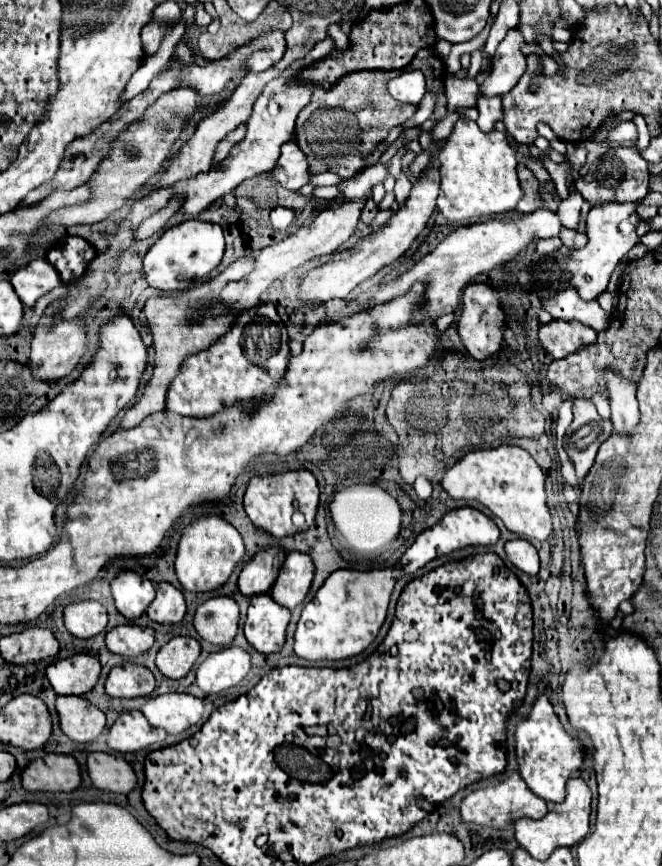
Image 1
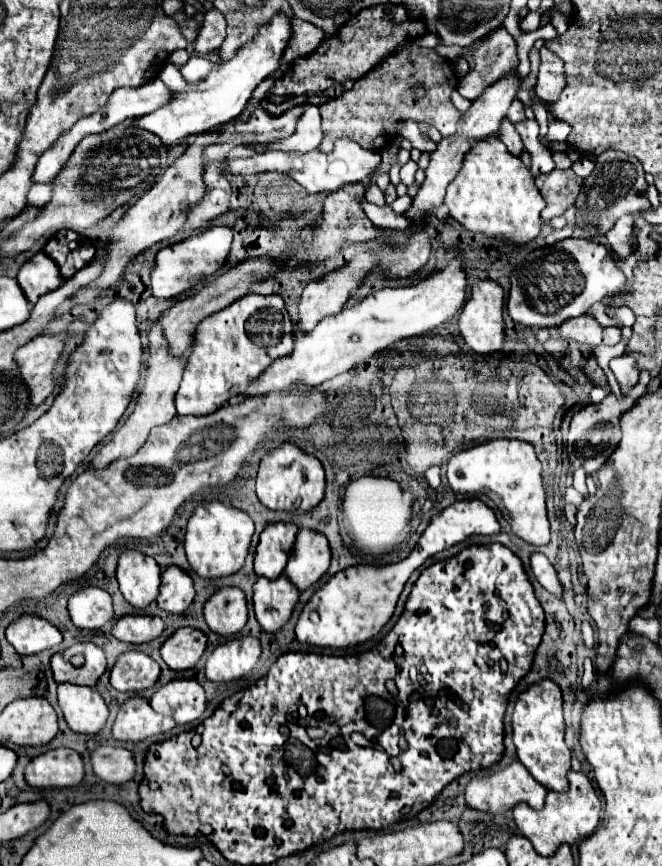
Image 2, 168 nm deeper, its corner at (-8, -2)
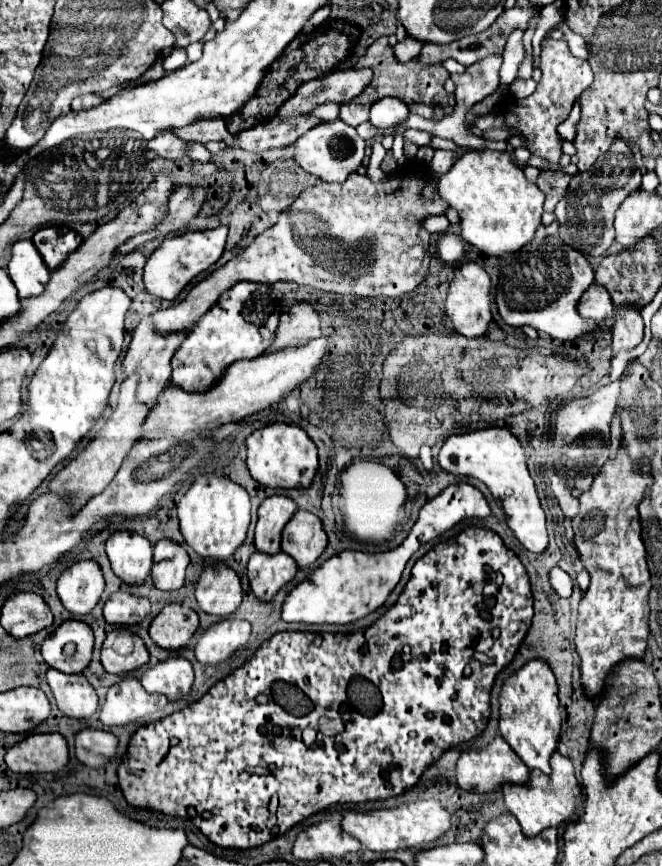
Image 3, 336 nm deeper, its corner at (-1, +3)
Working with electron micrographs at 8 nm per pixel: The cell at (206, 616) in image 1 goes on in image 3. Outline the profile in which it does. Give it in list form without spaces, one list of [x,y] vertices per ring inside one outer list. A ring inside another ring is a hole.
[[[226,564],[206,566],[196,584],[198,606],[214,616],[232,614],[242,602],[242,586],[238,574]]]

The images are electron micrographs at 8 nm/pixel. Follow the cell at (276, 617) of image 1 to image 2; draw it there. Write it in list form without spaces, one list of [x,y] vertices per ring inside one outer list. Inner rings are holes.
[[[285,577],[275,581],[257,579],[253,609],[255,617],[265,633],[277,633],[291,619],[293,607],[299,601],[299,591],[287,583]]]

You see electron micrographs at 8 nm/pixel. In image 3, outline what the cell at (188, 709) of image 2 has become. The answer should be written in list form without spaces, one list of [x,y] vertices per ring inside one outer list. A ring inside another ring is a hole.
[[[170,656],[156,666],[146,666],[140,676],[140,682],[146,692],[160,692],[168,696],[168,700],[178,700],[190,694],[194,670],[186,658]]]

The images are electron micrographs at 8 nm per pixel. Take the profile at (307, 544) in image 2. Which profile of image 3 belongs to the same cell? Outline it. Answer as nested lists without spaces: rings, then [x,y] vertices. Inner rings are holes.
[[[298,510],[282,532],[282,550],[296,560],[298,568],[314,564],[324,552],[326,544],[328,536],[320,518],[306,510]]]

